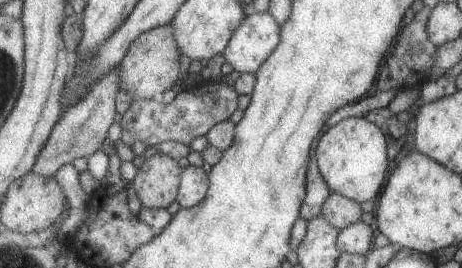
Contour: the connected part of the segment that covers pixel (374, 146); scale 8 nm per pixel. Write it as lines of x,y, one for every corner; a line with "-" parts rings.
366,117
343,118
334,124
317,145
318,168
332,192
357,203
375,200
387,179
389,158
387,139
377,125

